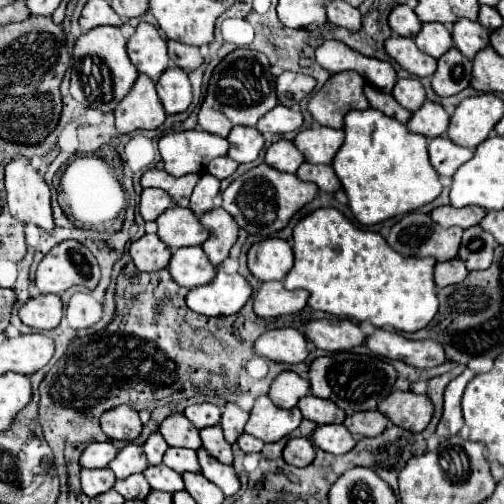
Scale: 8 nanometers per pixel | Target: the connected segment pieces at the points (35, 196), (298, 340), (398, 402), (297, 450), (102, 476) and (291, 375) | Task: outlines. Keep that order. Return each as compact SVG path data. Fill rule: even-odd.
M14 156L6 164L6 194L10 214L22 224L32 222L52 232L52 208L50 186L44 176L38 174L26 156Z
M272 328L254 342L254 352L274 362L304 362L308 356L306 338L296 328Z
M392 390L390 396L378 404L378 412L382 412L400 428L406 428L410 432L422 432L428 426L434 408L428 396Z
M308 438L288 440L288 444L282 452L284 462L294 464L294 466L308 466L314 460L314 456L316 456L316 448L312 446L312 442Z
M108 468L102 470L80 470L80 484L82 484L82 492L92 498L96 494L102 494L106 490L110 490L114 486L114 474Z
M286 370L272 380L268 396L278 408L294 408L296 402L308 394L308 390L310 390L310 384L304 378L300 378L292 370Z

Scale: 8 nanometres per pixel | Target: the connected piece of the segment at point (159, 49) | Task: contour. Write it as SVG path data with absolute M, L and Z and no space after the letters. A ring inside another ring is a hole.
M148 22L136 26L136 32L128 40L128 56L138 72L148 74L152 80L158 80L158 76L170 66L166 38Z

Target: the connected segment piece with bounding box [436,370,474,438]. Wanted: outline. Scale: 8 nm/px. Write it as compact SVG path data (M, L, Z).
M464 370L458 378L454 378L444 392L444 412L442 418L438 422L438 436L440 438L448 438L460 432L460 428L464 426L464 418L462 418L462 408L460 408L460 400L462 400L462 392L466 388L466 384L474 378L474 370Z

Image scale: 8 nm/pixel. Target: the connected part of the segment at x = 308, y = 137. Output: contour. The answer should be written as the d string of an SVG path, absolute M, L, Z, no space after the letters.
M326 126L300 130L294 138L294 146L304 154L306 162L310 164L330 164L342 142L344 132Z

